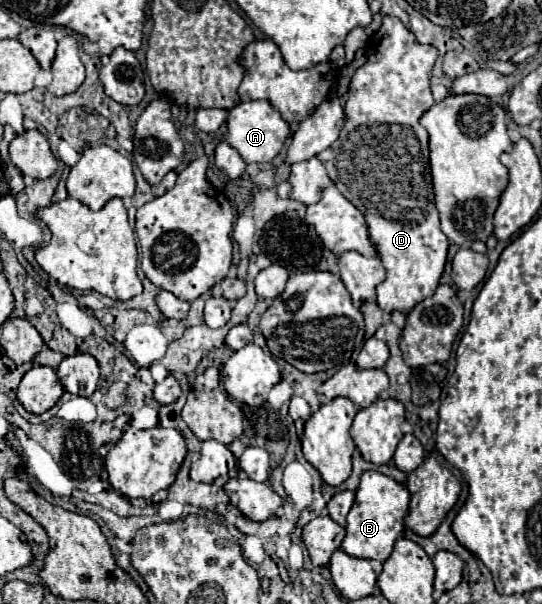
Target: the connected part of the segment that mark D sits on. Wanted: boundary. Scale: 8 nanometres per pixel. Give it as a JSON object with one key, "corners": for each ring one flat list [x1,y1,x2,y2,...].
{"corners":[[385,16,383,26,375,34,381,34,381,42,367,56,367,62,355,70,349,84,349,100,345,104,347,120,341,136,317,158,327,168,339,192,361,210,367,220,369,238,387,270,387,278,377,286,377,304,387,312,409,312,417,302,435,294,449,250,449,240,439,226,439,210,431,184,429,138,427,130,419,124,421,116,435,104,429,90,429,72,437,60,437,48,419,44,395,16]]}

